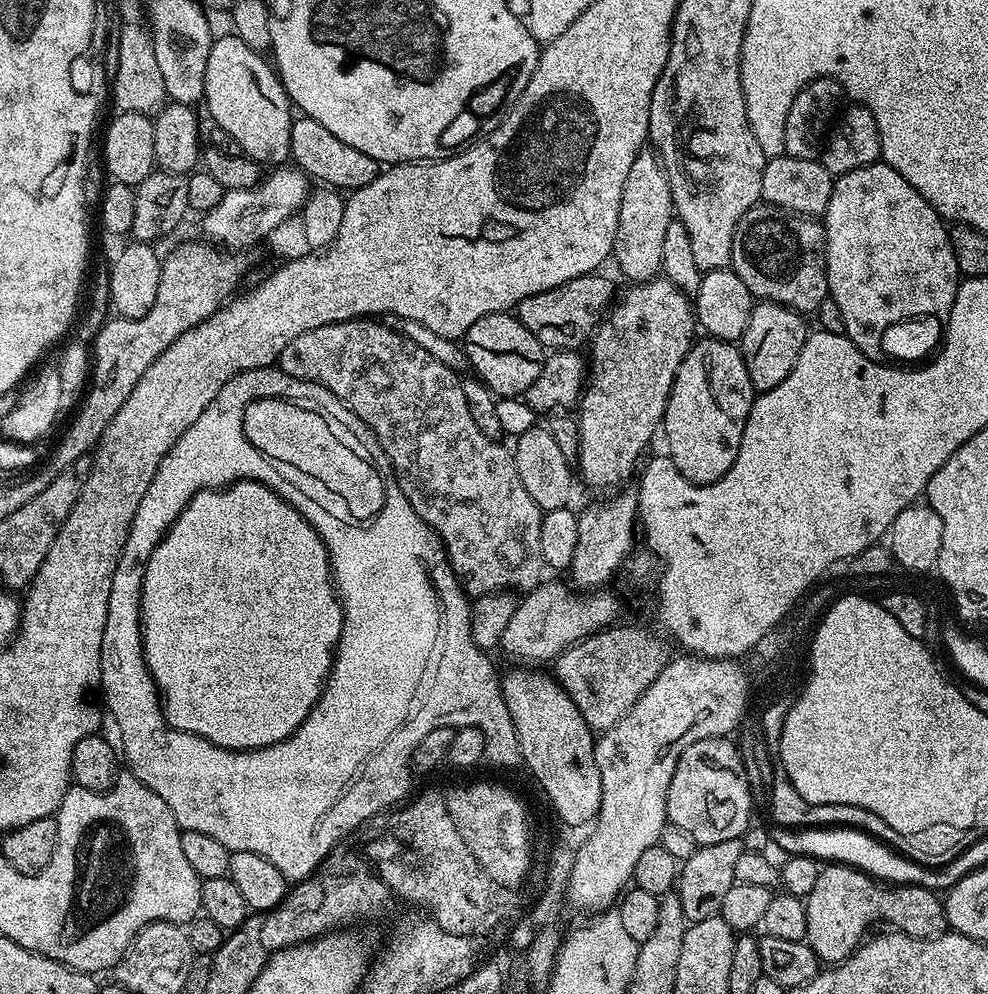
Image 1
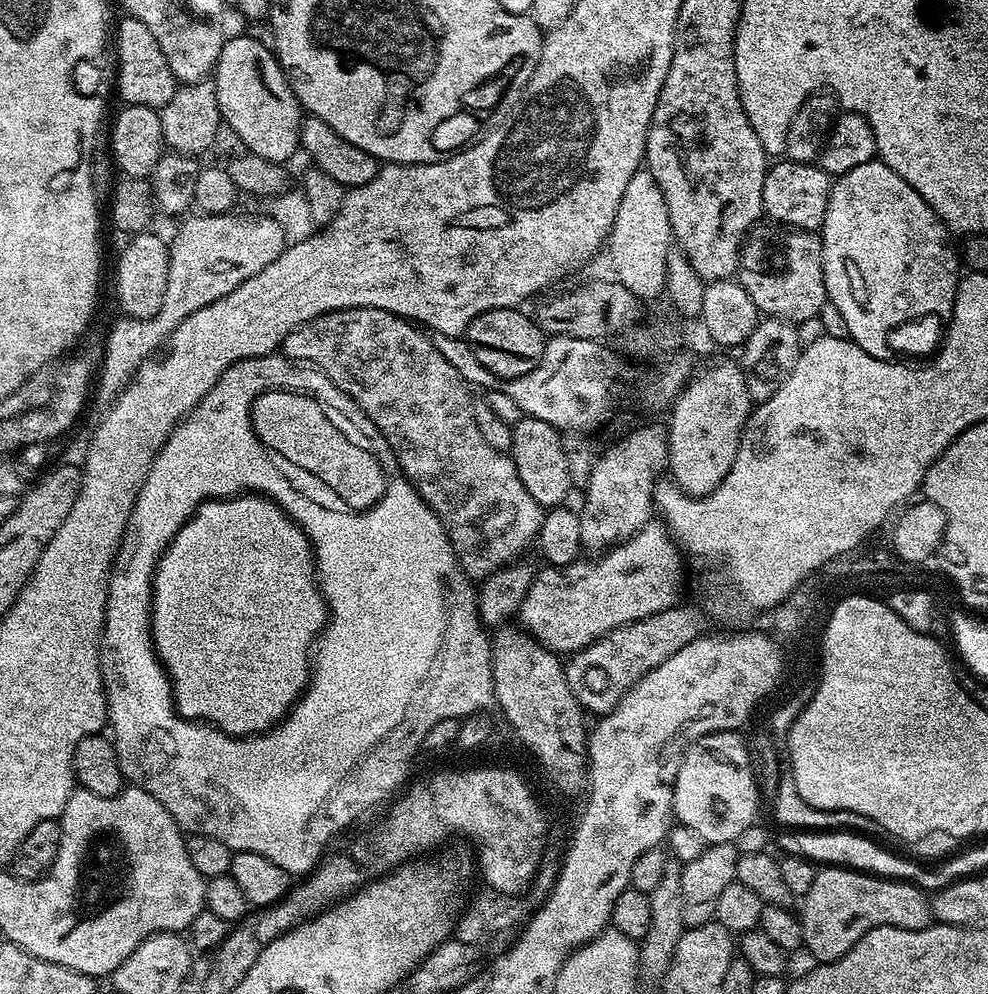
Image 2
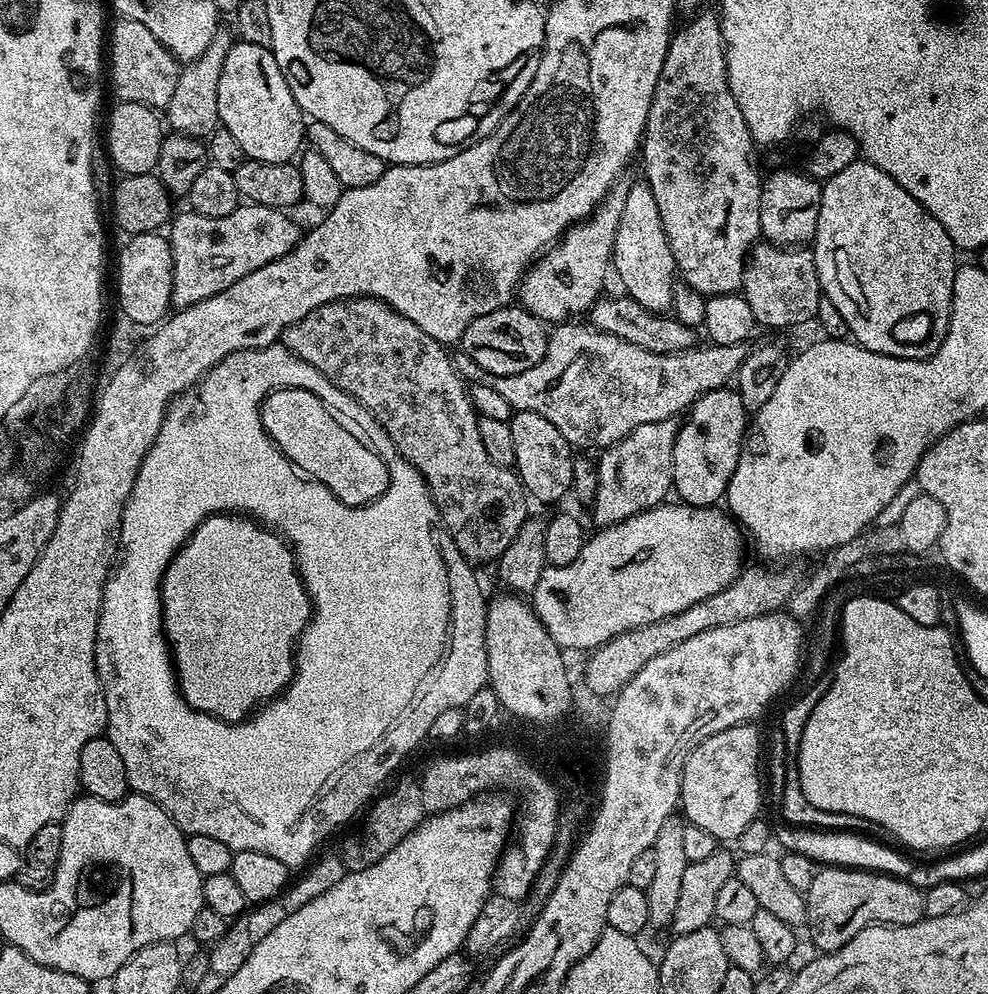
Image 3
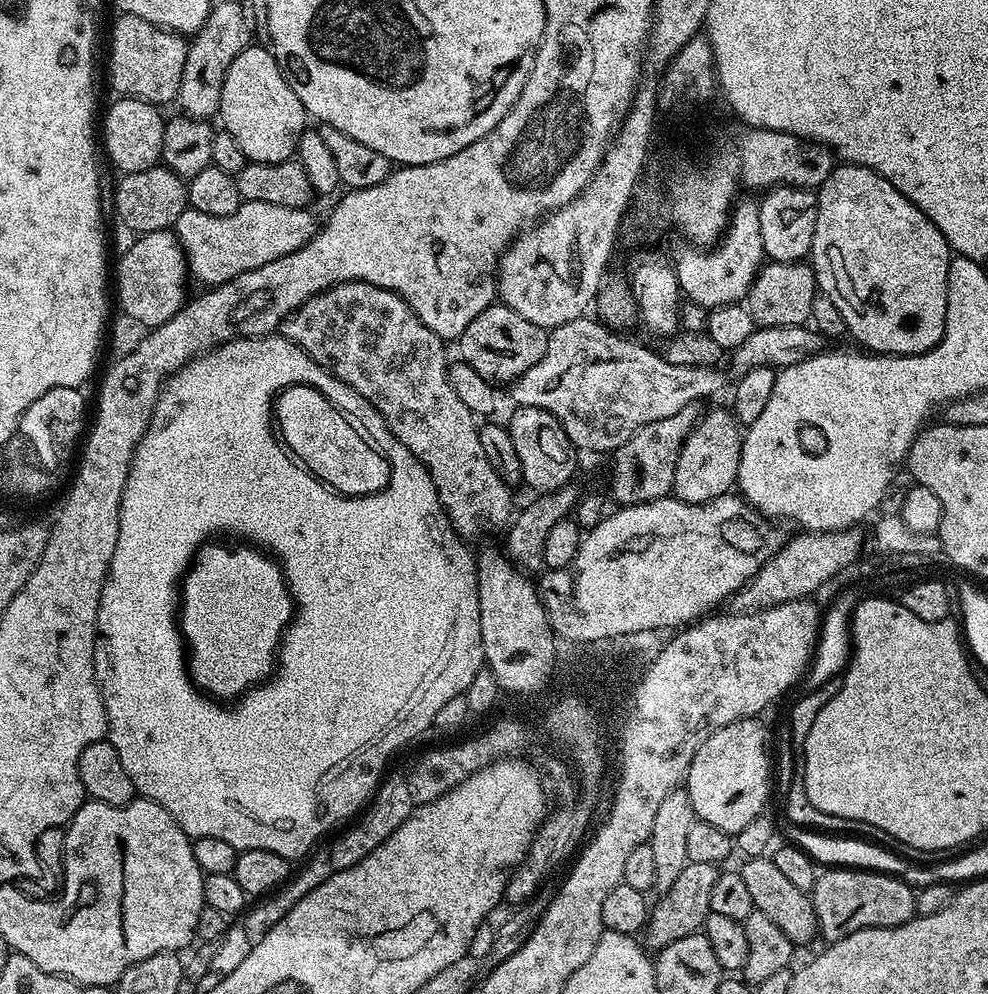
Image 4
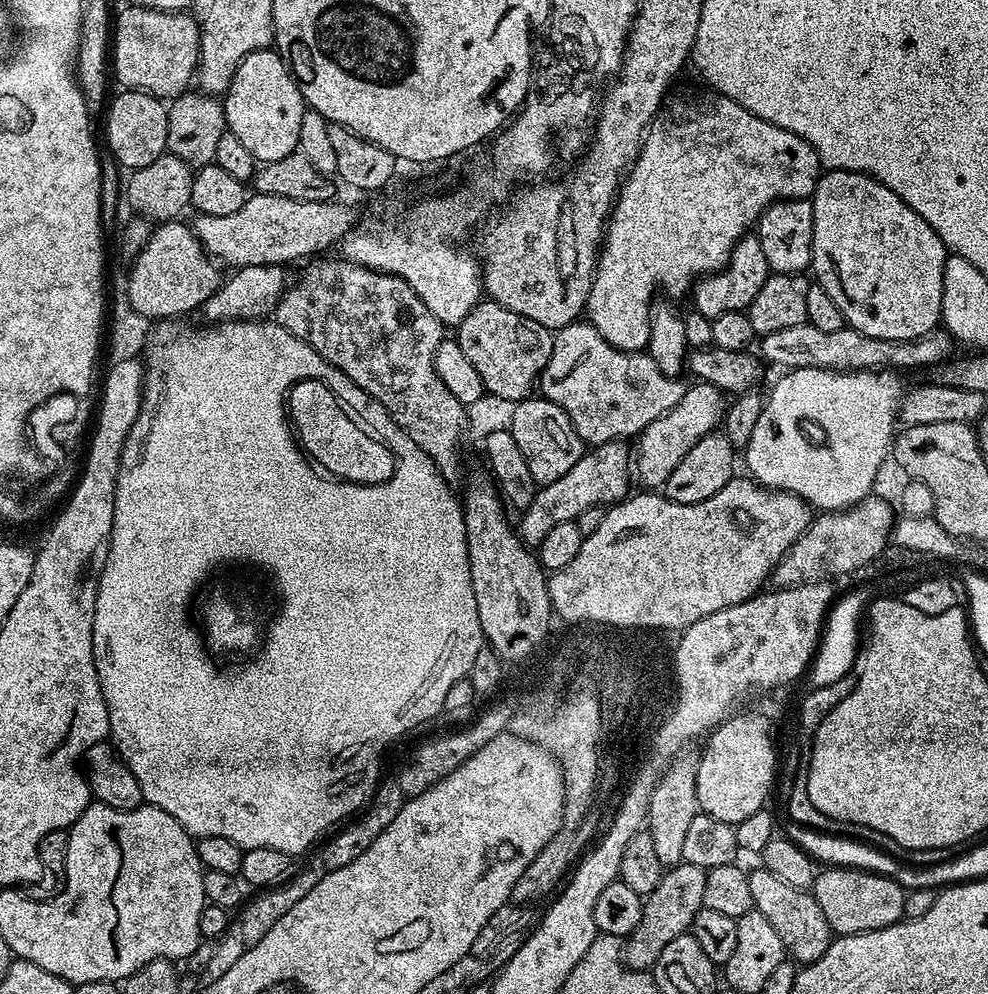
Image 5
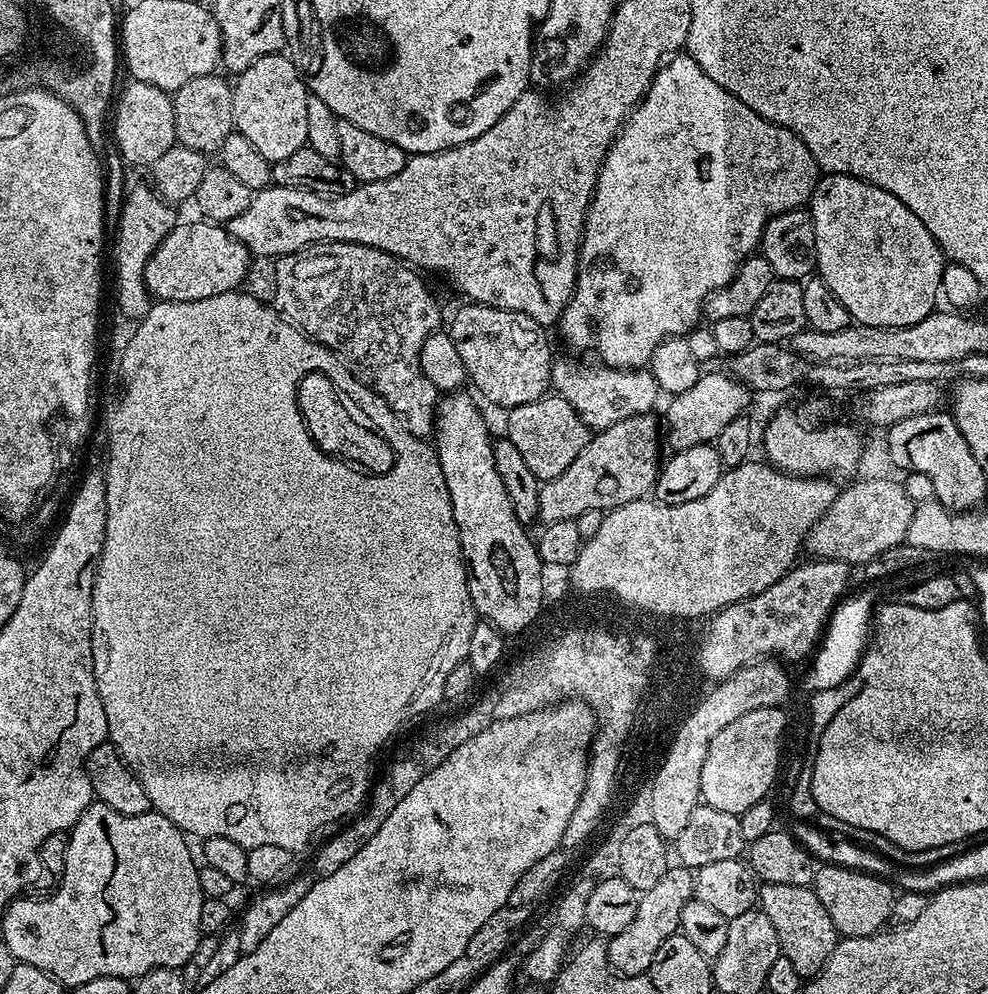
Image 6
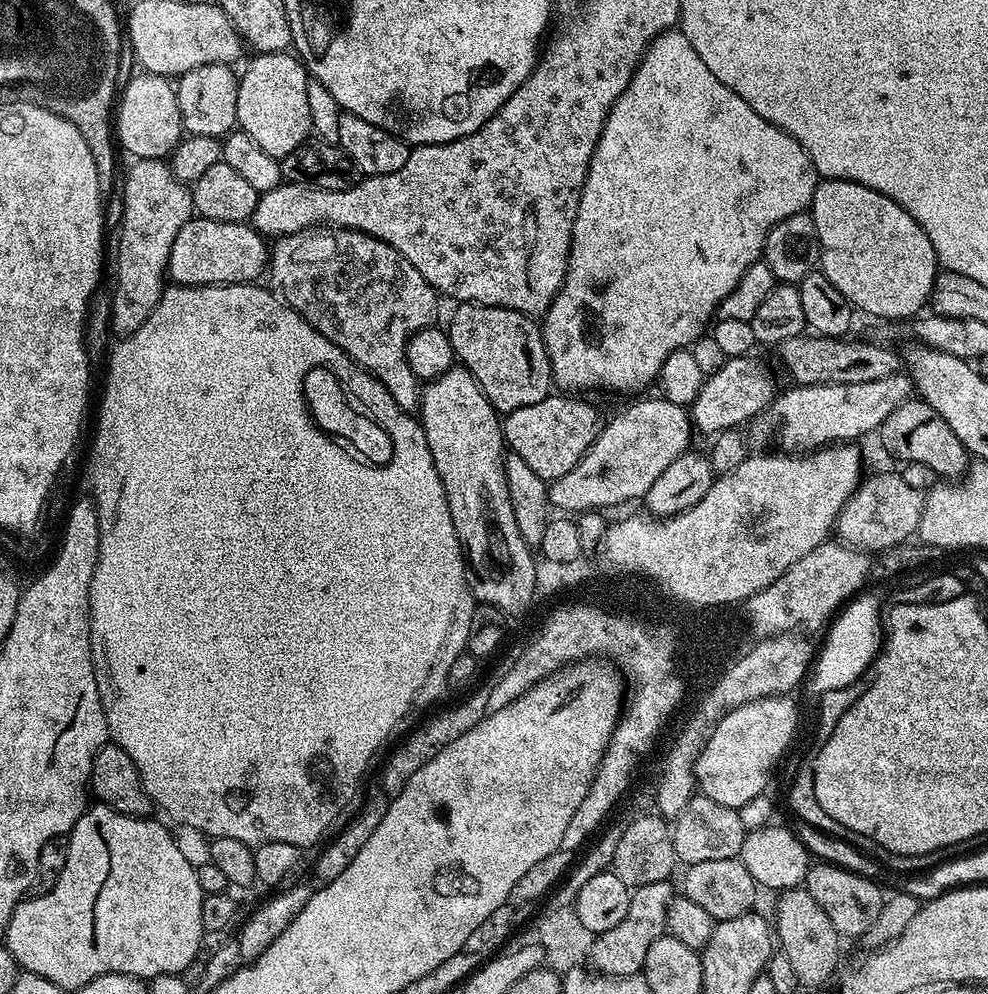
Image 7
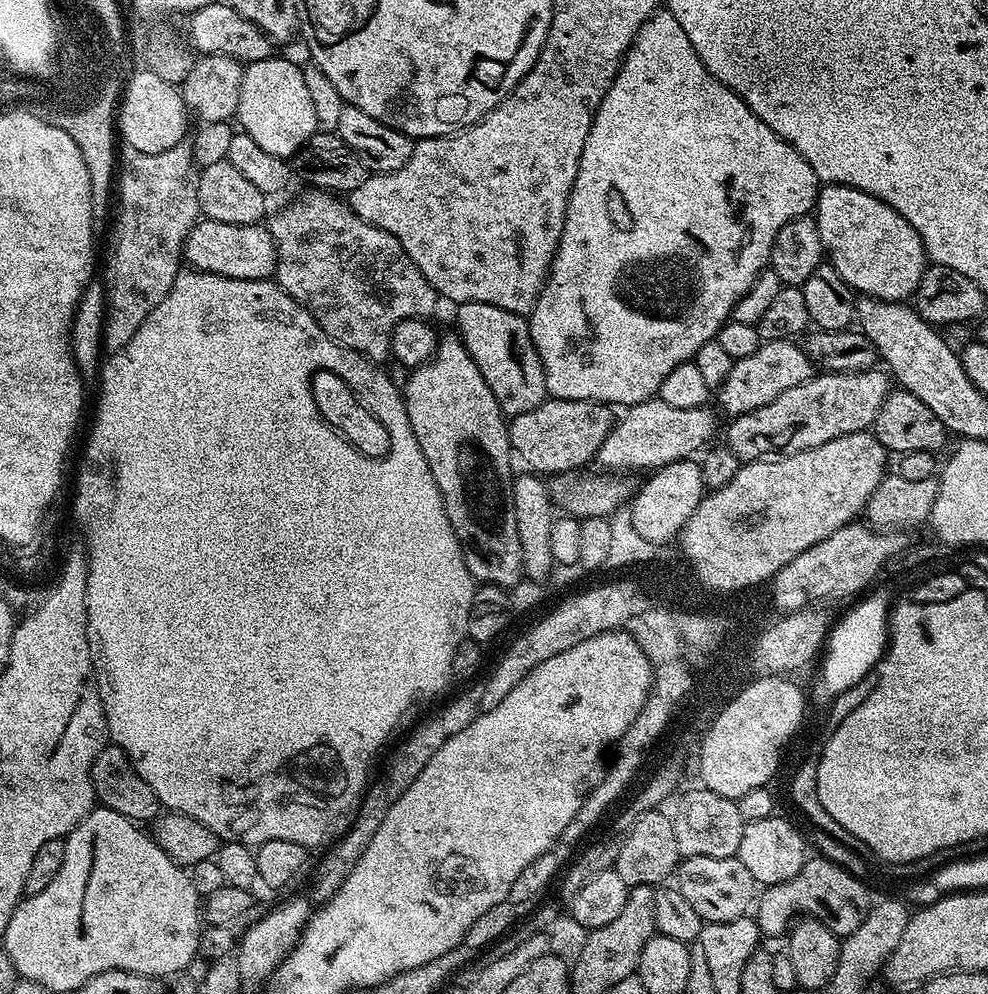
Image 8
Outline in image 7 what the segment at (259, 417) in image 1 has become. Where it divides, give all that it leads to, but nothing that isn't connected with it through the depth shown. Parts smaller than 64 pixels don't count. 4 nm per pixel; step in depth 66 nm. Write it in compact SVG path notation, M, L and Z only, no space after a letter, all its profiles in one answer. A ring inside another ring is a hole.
M315 368L304 376L304 401L308 403L308 412L323 432L343 442L357 457L374 465L388 464L392 457L390 434L382 430L382 426L374 418L366 414L358 414L354 406L350 406L350 398L342 390L338 378L328 368Z

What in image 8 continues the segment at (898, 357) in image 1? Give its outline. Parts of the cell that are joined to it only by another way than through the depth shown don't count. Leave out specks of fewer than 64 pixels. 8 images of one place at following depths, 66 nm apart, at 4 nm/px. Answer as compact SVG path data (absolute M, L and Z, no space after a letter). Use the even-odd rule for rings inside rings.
M825 184L816 197L814 219L818 234L822 234L827 263L852 287L853 292L864 298L897 302L915 297L916 287L918 282L922 282L922 274L929 259L918 230L914 230L914 226L910 226L910 222L906 222L906 218L902 218L894 206L886 206L886 202L874 198L874 194L866 194L845 184Z

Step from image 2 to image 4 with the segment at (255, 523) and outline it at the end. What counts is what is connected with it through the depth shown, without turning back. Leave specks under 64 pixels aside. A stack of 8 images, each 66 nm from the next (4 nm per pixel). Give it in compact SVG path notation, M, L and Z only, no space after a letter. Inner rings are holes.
M206 542L196 552L196 557L184 573L183 581L178 589L178 627L181 637L186 645L186 659L188 661L188 675L192 677L193 684L201 692L215 698L220 702L232 702L244 695L249 688L264 683L271 677L277 663L280 650L280 641L288 623L294 615L294 601L288 583L284 581L284 571L279 563L269 553L253 546L248 542L228 542L232 544L216 544L220 542Z

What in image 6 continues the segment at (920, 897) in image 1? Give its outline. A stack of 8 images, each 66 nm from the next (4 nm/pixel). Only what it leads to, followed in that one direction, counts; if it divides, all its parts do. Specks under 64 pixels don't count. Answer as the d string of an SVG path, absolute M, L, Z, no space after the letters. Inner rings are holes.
M824 866L817 871L814 887L841 937L874 936L892 920L894 888L887 879L855 868Z

